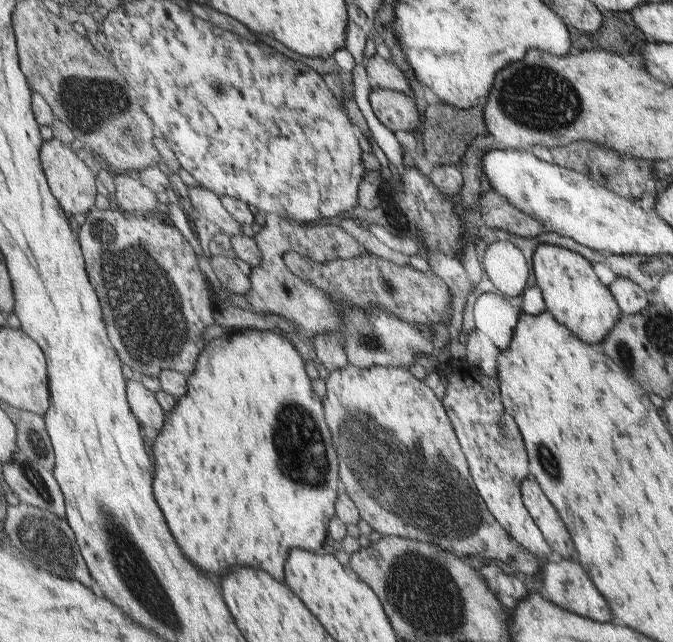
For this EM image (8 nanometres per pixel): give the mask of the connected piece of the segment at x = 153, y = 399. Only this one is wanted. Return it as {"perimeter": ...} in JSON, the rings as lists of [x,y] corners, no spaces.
{"perimeter":[[[127,381],[127,398],[133,414],[137,416],[139,425],[145,428],[153,428],[159,432],[163,430],[167,412],[157,400],[157,393],[151,392],[147,386],[143,386],[140,381]]]}

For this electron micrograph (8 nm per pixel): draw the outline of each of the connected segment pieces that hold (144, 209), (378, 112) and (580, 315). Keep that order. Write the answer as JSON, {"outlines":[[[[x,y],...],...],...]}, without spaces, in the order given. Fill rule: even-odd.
{"outlines":[[[[124,173],[114,176],[115,197],[120,204],[120,209],[129,213],[148,215],[157,215],[157,204],[161,203],[157,200],[156,193],[151,188],[145,185],[141,180],[135,180],[131,176]]],[[[388,89],[372,90],[368,100],[375,118],[391,132],[415,131],[419,114],[405,93],[391,92]]],[[[538,245],[530,266],[533,284],[541,291],[545,308],[557,322],[569,326],[583,342],[601,343],[620,320],[620,307],[611,291],[603,285],[583,256],[557,245]]]]}

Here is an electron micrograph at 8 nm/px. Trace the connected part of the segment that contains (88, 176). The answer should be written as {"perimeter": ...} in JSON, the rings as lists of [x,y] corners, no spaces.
{"perimeter":[[[52,138],[44,142],[45,150],[41,150],[41,160],[49,178],[49,184],[53,188],[53,194],[57,194],[57,200],[61,202],[61,206],[65,206],[65,212],[69,216],[77,216],[83,214],[86,216],[91,210],[91,206],[95,208],[95,200],[97,200],[97,179],[98,176],[93,174],[93,170],[75,154],[76,147],[65,145],[60,139]]]}

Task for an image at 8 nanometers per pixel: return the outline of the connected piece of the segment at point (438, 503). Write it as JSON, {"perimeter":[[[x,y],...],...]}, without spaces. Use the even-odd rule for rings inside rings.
{"perimeter":[[[349,365],[331,371],[324,381],[325,413],[333,430],[333,442],[337,442],[343,460],[340,465],[342,490],[355,504],[359,519],[380,535],[398,535],[429,542],[459,558],[480,556],[491,559],[491,562],[503,562],[520,577],[540,572],[547,561],[535,558],[509,536],[477,495],[451,422],[427,383],[398,367],[360,369]]]}

